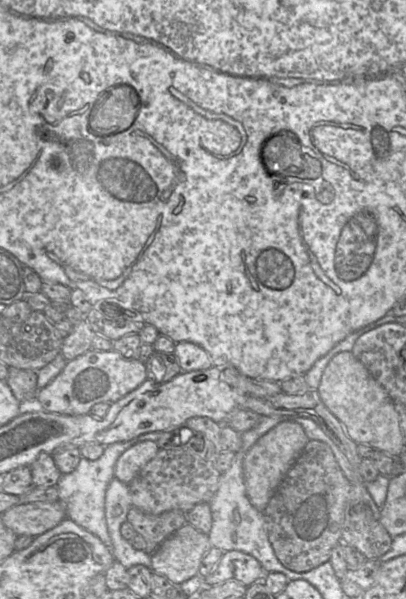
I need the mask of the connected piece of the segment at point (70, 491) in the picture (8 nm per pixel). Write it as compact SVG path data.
M150 432L129 441L107 445L104 453L97 460L88 460L82 457L77 468L69 474L62 474L56 484L59 501L64 507L67 517L97 536L110 549L112 547L112 541L108 532L105 516L105 496L109 483L115 477L115 465L119 457L126 450L143 441L158 441L162 432Z

